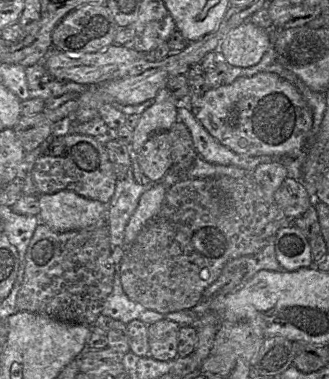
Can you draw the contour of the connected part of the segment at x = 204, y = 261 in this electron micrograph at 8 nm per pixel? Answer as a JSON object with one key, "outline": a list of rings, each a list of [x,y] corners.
{"outline":[[[251,174],[243,178],[229,176],[206,177],[202,179],[181,179],[167,189],[159,212],[142,228],[134,242],[126,248],[120,262],[120,281],[128,298],[143,307],[161,314],[189,310],[194,308],[203,298],[204,290],[214,283],[222,273],[225,265],[231,260],[258,253],[277,231],[288,220],[275,203],[273,196],[266,195],[256,184]]]}

